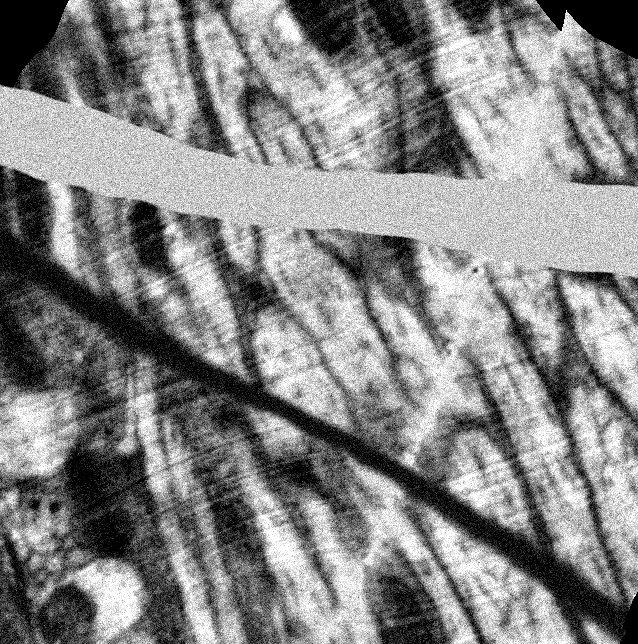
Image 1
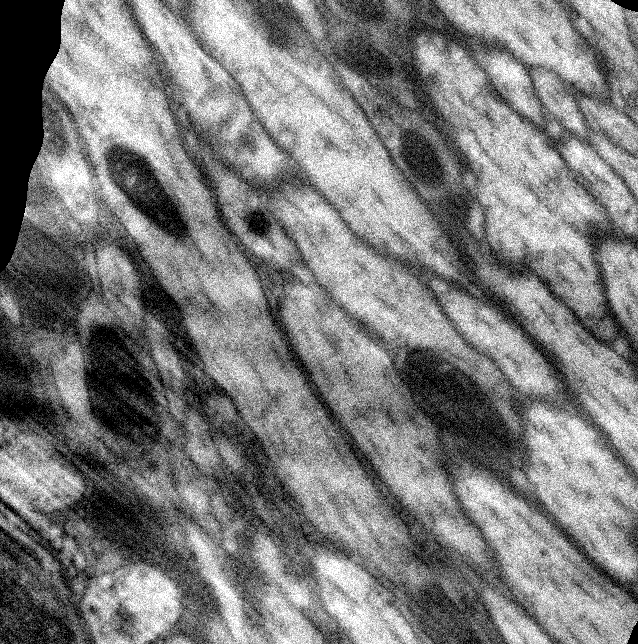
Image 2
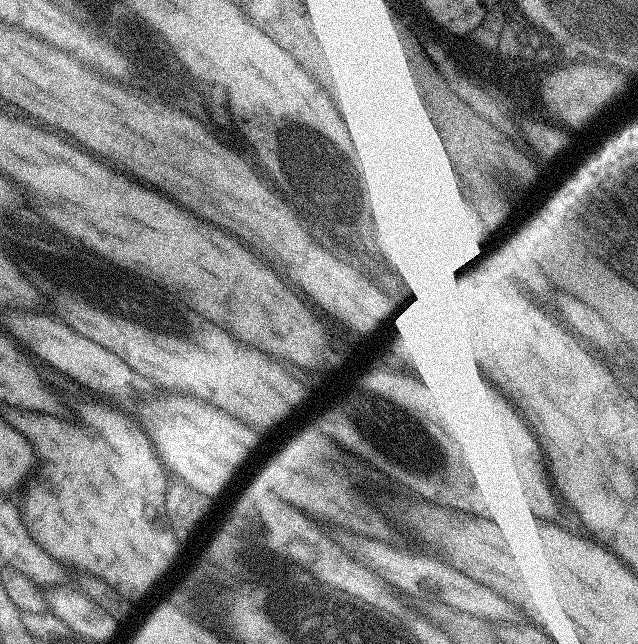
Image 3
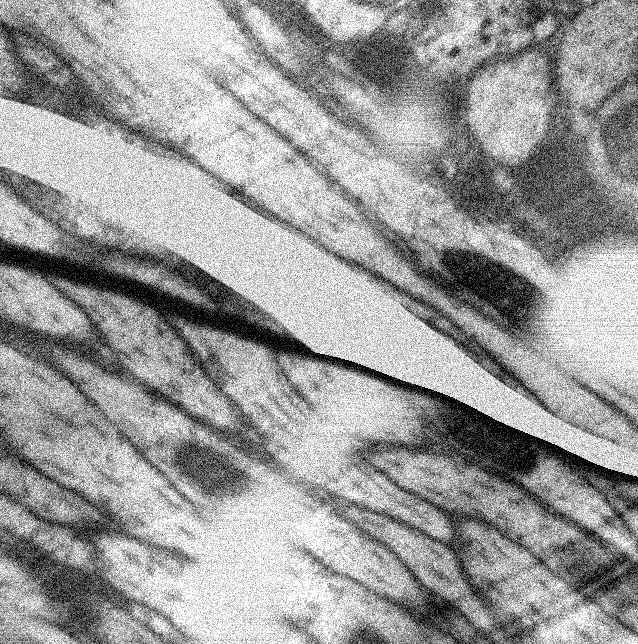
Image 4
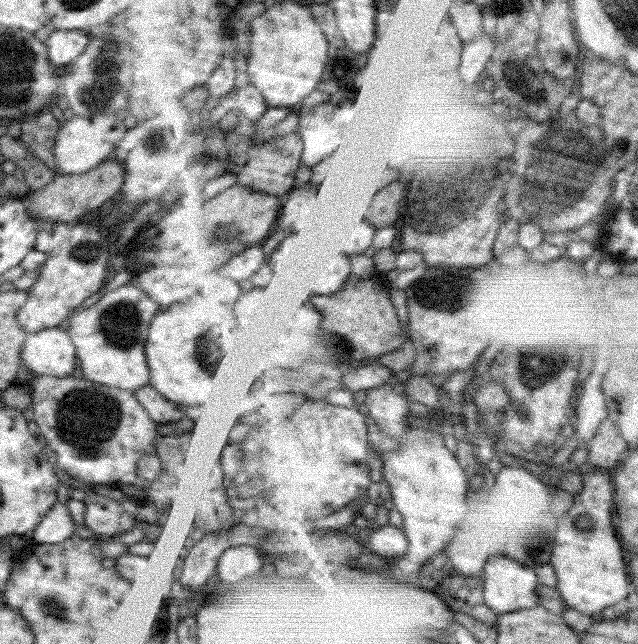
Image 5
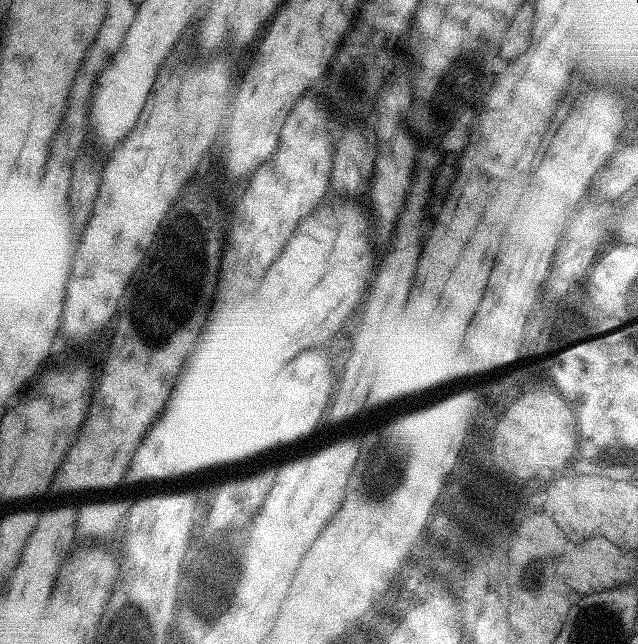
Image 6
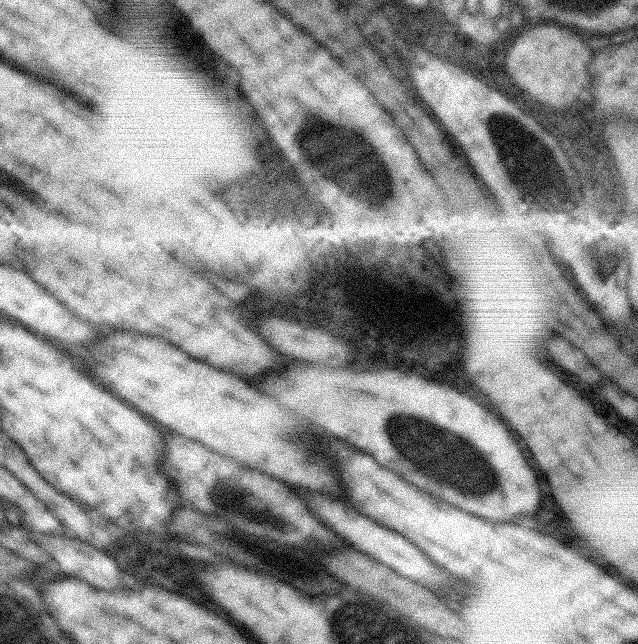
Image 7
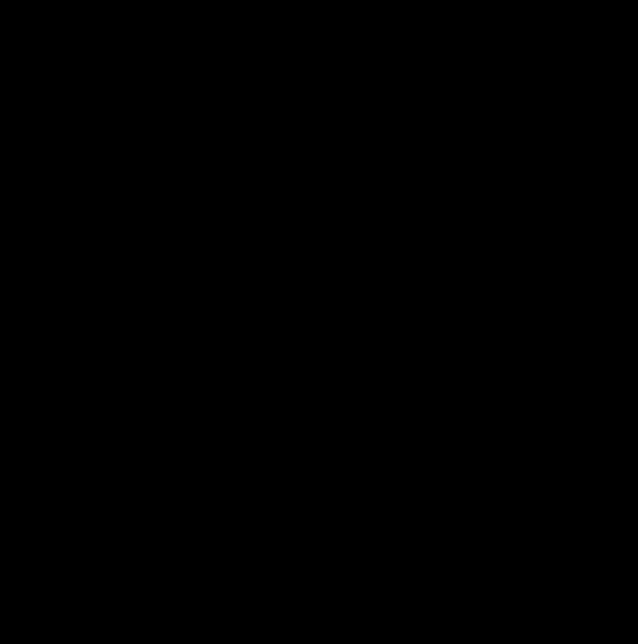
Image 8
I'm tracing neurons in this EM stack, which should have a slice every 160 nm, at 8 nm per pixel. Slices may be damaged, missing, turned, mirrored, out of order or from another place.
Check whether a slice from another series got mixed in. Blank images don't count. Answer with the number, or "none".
5

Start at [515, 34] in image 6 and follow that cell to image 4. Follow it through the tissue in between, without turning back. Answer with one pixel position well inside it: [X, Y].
[34, 53]

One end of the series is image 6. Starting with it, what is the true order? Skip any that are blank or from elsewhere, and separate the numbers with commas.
6, 4, 1, 2, 3, 7

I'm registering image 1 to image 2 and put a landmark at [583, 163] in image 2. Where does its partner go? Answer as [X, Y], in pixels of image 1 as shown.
[620, 171]

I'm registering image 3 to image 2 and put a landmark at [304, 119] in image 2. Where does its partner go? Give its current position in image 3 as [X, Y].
[361, 488]

